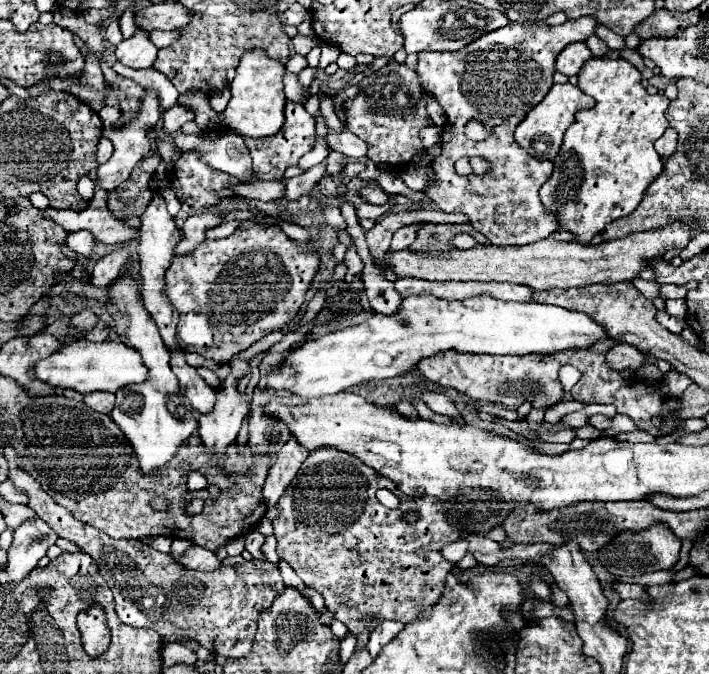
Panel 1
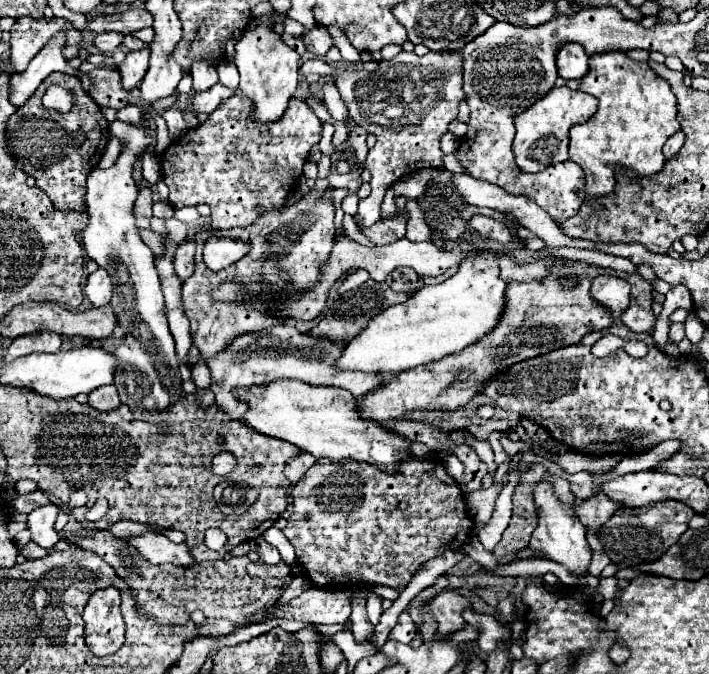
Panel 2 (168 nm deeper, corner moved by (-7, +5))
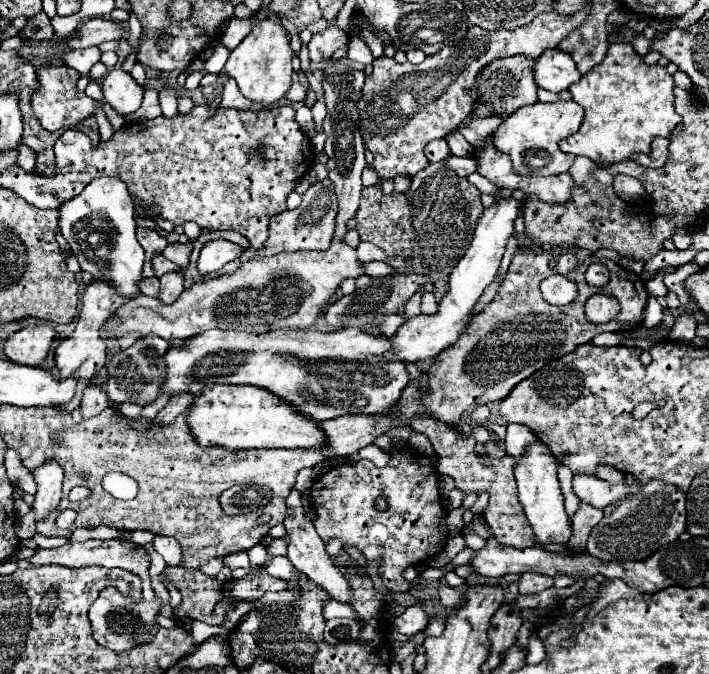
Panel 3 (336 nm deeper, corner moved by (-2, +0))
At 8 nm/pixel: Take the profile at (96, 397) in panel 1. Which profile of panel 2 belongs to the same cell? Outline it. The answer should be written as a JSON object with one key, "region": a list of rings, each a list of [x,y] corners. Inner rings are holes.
{"region":[[[114,385],[98,387],[96,391],[92,391],[92,393],[88,395],[88,405],[90,405],[90,407],[96,407],[98,411],[112,411],[112,409],[116,409],[116,407],[120,405],[116,387],[114,387]]]}

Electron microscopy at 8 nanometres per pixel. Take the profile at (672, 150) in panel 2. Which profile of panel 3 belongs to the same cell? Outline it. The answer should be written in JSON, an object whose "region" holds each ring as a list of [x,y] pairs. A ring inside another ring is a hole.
{"region":[[[657,138],[653,142],[653,152],[649,156],[641,154],[635,160],[643,166],[649,166],[649,168],[663,168],[667,158],[669,158],[669,140],[667,138]]]}

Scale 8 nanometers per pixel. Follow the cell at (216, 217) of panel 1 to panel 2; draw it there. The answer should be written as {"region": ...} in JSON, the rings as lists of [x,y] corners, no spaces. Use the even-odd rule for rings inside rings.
{"region":[[[186,241],[176,249],[174,269],[176,269],[176,275],[182,283],[194,273],[194,249],[196,249],[196,245],[192,241]]]}

